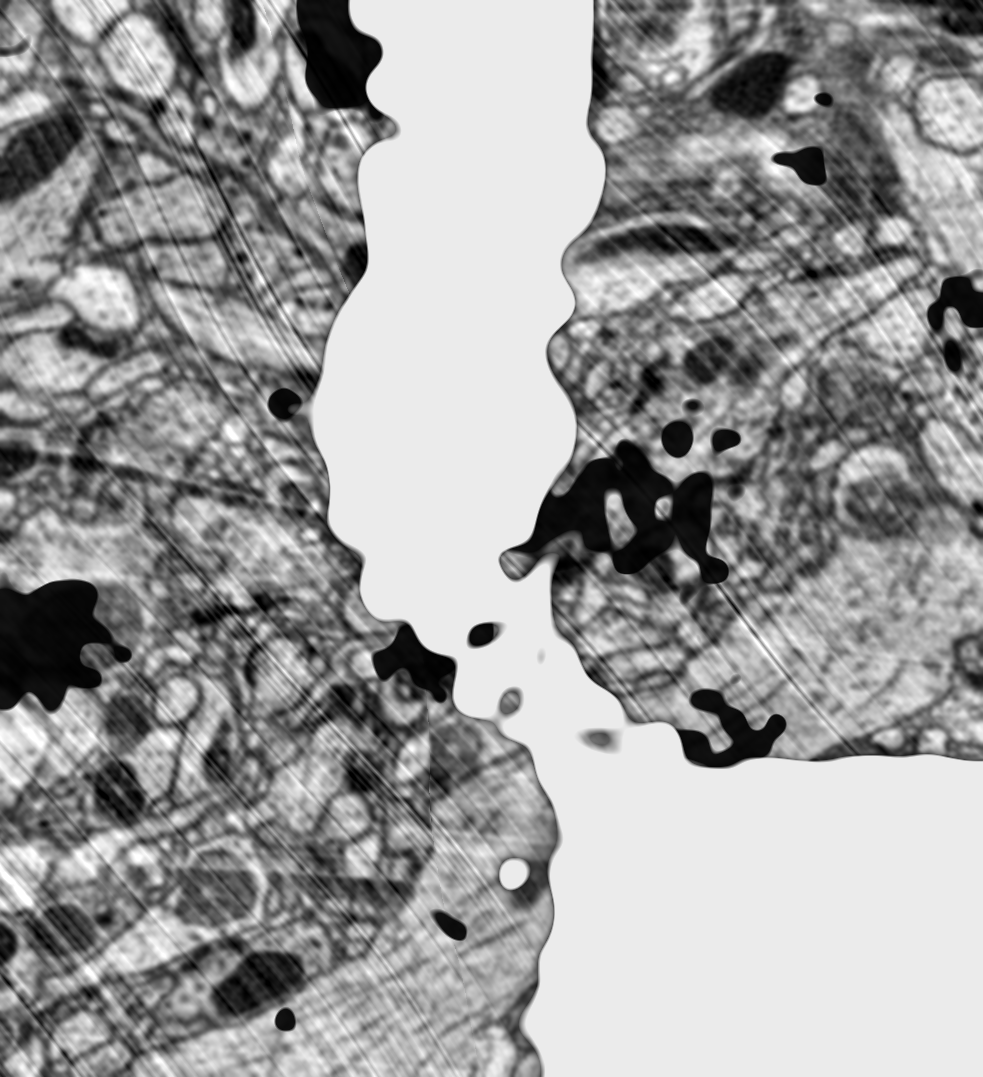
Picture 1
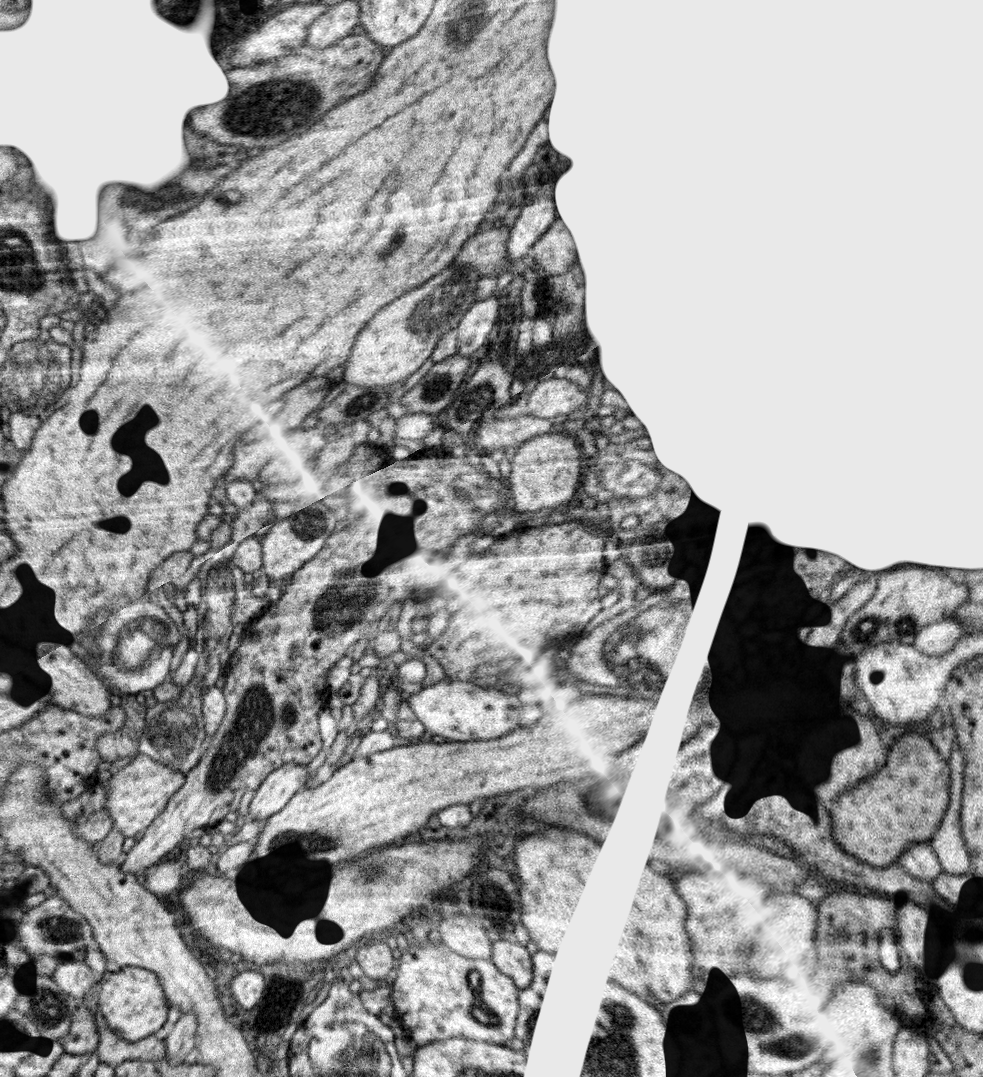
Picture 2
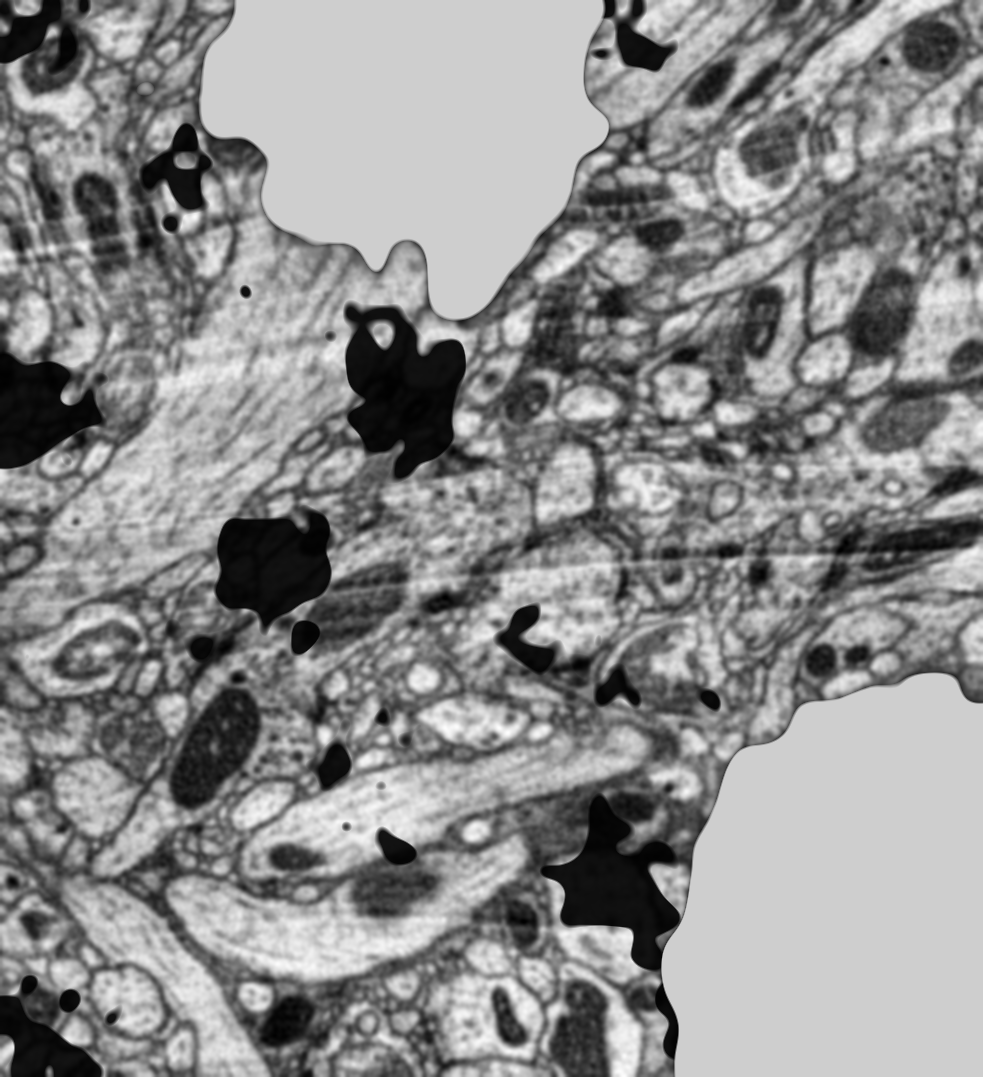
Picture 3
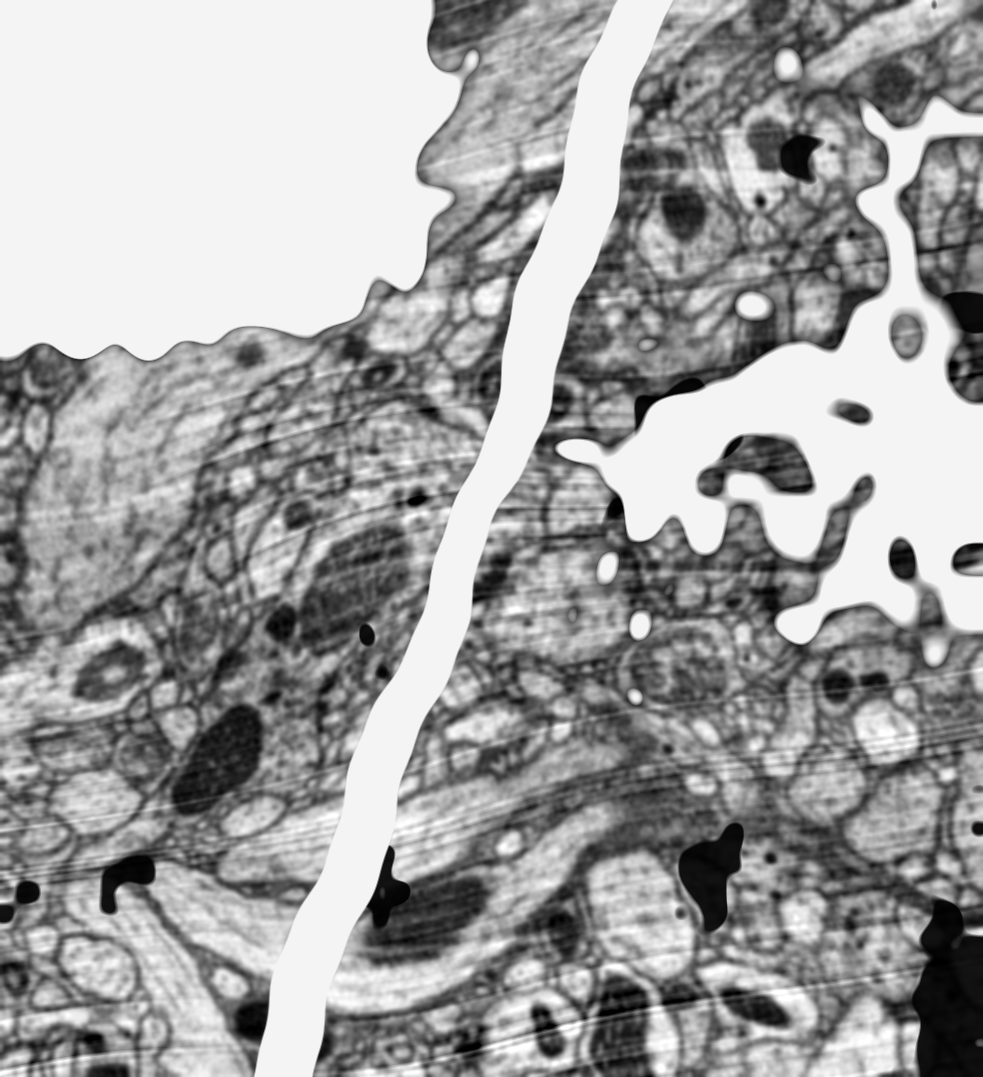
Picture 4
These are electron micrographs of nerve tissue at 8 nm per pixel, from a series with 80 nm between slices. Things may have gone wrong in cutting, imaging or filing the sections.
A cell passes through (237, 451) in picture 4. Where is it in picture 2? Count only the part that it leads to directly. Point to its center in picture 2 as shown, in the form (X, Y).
(253, 458)

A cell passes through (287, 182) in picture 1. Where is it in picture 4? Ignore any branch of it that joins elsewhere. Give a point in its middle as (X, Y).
(804, 916)

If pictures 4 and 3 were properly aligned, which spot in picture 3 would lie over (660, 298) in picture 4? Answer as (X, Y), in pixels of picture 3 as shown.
(631, 301)

